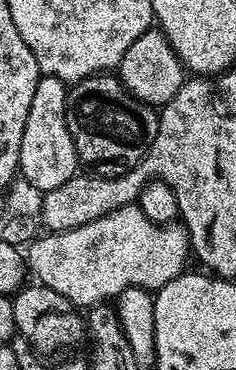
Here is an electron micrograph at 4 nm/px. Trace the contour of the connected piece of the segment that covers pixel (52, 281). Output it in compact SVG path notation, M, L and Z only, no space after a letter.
M137 205L124 206L113 210L107 216L99 216L99 220L91 220L91 224L83 224L79 228L64 230L58 234L42 233L27 246L27 270L33 274L38 283L51 292L59 292L59 296L67 296L71 304L78 308L92 308L116 299L128 286L141 286L144 290L154 292L163 288L163 284L171 284L180 274L186 273L185 261L191 258L189 233L184 225L170 224L160 226L147 216Z

